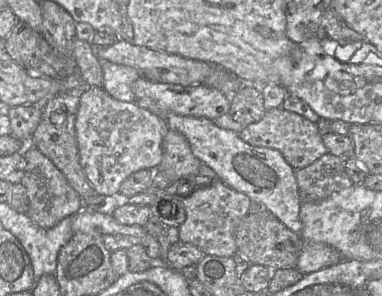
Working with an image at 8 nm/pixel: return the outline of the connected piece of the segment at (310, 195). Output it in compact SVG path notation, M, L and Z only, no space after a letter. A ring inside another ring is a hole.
M329 152L312 164L295 170L295 176L302 203L322 201L354 185L345 171L345 160Z

